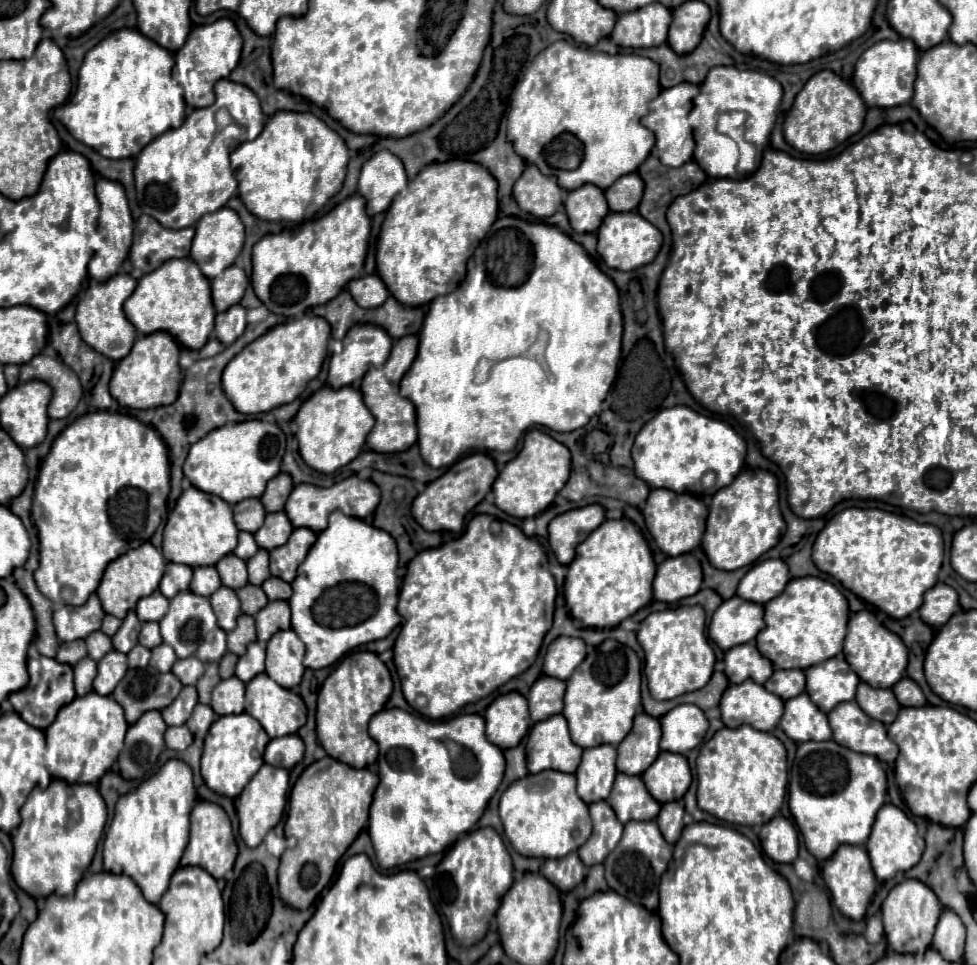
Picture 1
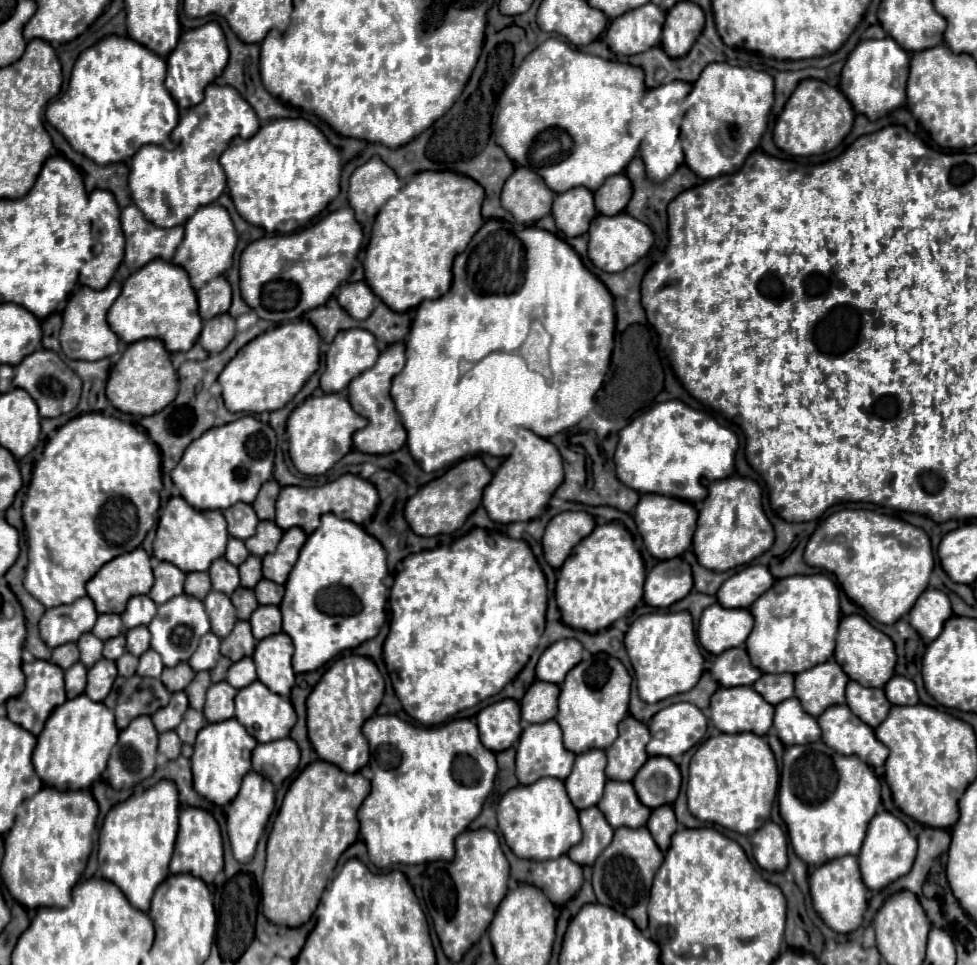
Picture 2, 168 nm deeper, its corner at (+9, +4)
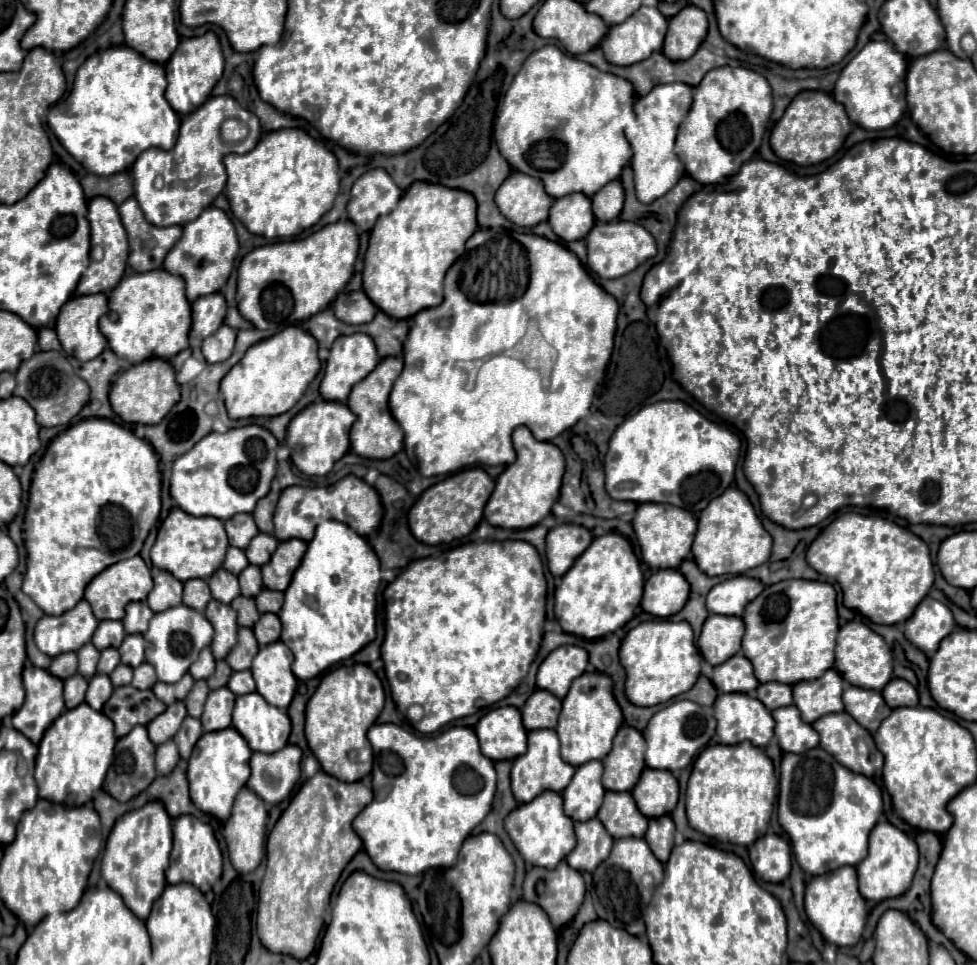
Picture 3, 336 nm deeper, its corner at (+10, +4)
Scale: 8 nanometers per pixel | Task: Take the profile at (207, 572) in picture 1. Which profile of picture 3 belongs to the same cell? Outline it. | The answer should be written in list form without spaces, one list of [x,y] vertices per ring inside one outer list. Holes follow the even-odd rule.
[[[187,580],[183,590],[183,604],[197,610],[197,612],[205,612],[205,606],[211,600],[211,592],[205,580]]]

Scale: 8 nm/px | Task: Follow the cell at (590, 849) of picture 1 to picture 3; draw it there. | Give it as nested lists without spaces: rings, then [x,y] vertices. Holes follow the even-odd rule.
[[[591,818],[589,822],[577,822],[575,836],[577,846],[569,854],[567,864],[579,872],[593,872],[609,856],[613,838],[609,838],[607,830],[597,818]]]

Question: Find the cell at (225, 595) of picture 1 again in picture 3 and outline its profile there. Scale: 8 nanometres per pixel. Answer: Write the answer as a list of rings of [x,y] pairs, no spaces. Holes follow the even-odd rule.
[[[211,600],[205,616],[209,618],[209,622],[213,622],[215,628],[215,638],[211,642],[211,650],[215,660],[223,660],[231,648],[237,644],[237,614],[233,614],[233,608],[227,604],[221,604],[217,600]]]

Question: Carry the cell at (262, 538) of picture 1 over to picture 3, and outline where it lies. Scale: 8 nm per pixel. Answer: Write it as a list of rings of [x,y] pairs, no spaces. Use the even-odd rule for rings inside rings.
[[[259,532],[259,534],[251,540],[251,544],[247,546],[247,550],[245,550],[249,564],[263,566],[265,562],[269,562],[269,558],[271,558],[271,554],[275,552],[277,544],[279,544],[279,542],[275,540],[275,536],[271,536],[271,534],[261,534],[261,532]]]

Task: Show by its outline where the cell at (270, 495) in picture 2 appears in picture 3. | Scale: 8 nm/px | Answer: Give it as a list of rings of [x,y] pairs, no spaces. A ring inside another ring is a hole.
[[[271,490],[265,498],[259,500],[259,504],[253,512],[253,518],[255,518],[259,532],[273,534],[273,512],[275,512],[277,500],[279,500],[279,492],[275,492],[275,490]]]

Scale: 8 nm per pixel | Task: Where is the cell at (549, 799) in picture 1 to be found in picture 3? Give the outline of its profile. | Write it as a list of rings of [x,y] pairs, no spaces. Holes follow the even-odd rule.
[[[543,792],[529,804],[519,804],[505,820],[505,828],[523,856],[525,864],[529,866],[543,866],[553,870],[575,846],[575,834],[573,834],[573,820],[565,814],[561,794],[557,792]]]

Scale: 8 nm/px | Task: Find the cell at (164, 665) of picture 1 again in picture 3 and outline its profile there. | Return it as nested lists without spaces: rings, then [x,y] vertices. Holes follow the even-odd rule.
[[[143,662],[141,666],[137,666],[137,668],[133,670],[133,682],[131,682],[131,684],[133,684],[137,690],[149,690],[155,682],[157,682],[155,670],[153,670],[153,666],[149,666],[147,662]]]

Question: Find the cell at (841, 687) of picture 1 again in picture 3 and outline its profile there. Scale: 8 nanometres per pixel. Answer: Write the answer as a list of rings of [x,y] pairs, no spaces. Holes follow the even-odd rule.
[[[831,668],[821,678],[793,686],[793,704],[799,708],[803,722],[813,724],[817,718],[843,712],[843,678]]]

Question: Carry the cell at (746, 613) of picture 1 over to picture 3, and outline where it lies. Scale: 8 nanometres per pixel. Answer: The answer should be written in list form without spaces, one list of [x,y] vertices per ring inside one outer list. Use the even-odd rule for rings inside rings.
[[[709,614],[697,640],[699,653],[711,666],[719,666],[741,650],[743,632],[745,624],[741,618],[721,618],[719,614]]]

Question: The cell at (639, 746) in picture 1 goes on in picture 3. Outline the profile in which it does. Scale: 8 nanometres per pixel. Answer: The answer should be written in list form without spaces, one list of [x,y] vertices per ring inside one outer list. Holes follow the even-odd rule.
[[[623,724],[613,740],[613,750],[603,760],[605,790],[631,792],[645,768],[643,756],[645,756],[643,734]]]

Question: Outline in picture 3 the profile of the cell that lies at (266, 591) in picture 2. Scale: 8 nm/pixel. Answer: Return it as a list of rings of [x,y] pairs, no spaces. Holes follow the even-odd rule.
[[[263,588],[261,594],[255,598],[255,602],[257,602],[257,610],[261,614],[265,614],[265,612],[279,614],[279,610],[283,606],[283,592],[275,592],[275,590]]]

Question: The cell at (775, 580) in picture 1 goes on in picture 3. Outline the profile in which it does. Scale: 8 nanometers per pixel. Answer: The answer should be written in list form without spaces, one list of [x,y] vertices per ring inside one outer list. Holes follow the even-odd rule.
[[[735,576],[729,580],[719,582],[713,586],[713,590],[707,594],[707,610],[711,614],[723,614],[723,616],[741,616],[745,606],[761,594],[763,586],[757,582],[757,578],[747,576]]]

